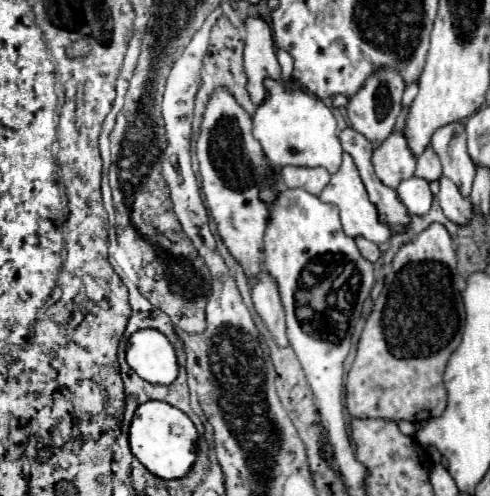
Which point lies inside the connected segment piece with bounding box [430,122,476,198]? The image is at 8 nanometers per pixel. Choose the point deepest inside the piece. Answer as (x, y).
(449, 143)

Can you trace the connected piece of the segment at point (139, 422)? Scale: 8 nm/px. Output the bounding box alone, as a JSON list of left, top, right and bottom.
[130,400,198,478]

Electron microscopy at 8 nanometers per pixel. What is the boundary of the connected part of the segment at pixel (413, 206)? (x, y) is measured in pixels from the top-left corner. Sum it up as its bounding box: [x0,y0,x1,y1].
[396,178,432,216]

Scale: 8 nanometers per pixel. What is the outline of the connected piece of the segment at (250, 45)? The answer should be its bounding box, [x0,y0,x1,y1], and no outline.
[244,18,280,106]

